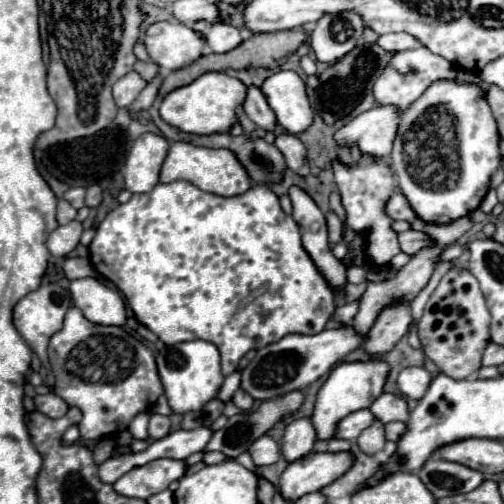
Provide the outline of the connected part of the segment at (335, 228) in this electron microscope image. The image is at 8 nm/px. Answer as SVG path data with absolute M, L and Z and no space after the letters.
M333 211L327 213L327 227L329 227L329 241L333 245L341 243L341 239L343 239L343 223Z

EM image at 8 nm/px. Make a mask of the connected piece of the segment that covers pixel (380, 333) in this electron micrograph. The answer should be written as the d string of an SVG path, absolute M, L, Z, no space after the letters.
M393 301L381 309L371 331L367 333L365 351L367 353L385 353L407 333L411 325L411 305L407 301Z

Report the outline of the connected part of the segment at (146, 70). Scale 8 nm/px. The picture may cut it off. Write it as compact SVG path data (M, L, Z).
M137 61L137 63L133 65L133 69L135 69L145 81L151 81L151 77L155 77L155 75L159 73L159 67L157 67L155 63L151 63L151 61Z

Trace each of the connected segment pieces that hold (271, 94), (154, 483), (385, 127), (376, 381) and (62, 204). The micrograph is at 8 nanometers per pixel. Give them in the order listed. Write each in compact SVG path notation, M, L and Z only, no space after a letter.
M279 71L267 77L261 89L277 115L277 123L289 133L299 135L313 123L313 109L305 93L305 83L295 71Z
M159 459L147 463L147 467L135 467L129 473L125 473L117 485L117 493L137 499L149 499L151 495L165 491L175 479L181 479L185 473L183 461L171 461L171 459Z
M373 107L365 113L359 113L333 135L339 147L357 147L361 153L371 157L387 157L395 139L395 129L399 125L399 113L387 107Z
M369 359L369 361L353 361L353 363L339 363L331 369L329 377L321 385L315 401L315 411L311 415L311 421L315 425L315 431L319 433L319 439L331 439L335 435L335 425L349 413L367 409L371 401L375 401L383 393L383 385L387 381L391 367L381 359Z
M59 201L57 203L57 223L59 225L67 225L69 221L73 221L77 217L77 209L75 207L71 207L71 205L67 205L67 201Z

